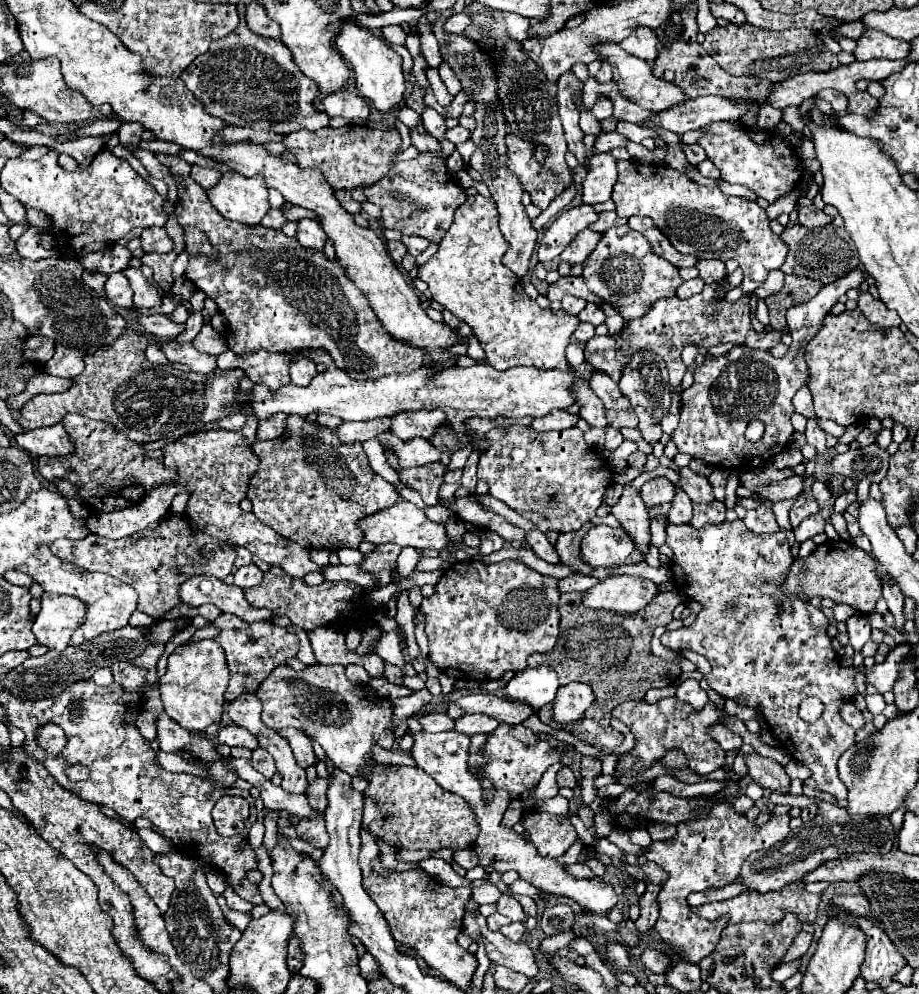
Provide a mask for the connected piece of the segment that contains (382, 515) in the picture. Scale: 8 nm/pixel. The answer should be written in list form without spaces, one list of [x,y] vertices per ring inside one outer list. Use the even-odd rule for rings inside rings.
[[[399,500],[395,506],[377,512],[365,520],[361,520],[361,530],[365,532],[365,540],[373,542],[373,544],[399,544],[399,546],[413,546],[413,548],[445,548],[449,542],[449,536],[445,532],[445,526],[439,522],[433,522],[425,516],[423,508],[417,508],[415,504],[407,502],[407,500]]]

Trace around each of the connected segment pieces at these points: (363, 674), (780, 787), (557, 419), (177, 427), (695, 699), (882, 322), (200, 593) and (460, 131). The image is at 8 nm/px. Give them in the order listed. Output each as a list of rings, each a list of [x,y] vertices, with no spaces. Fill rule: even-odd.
[[[357,664],[347,665],[345,667],[345,673],[347,678],[357,685],[367,685],[370,680],[368,672]]]
[[[751,754],[747,756],[747,768],[749,768],[749,776],[763,788],[769,788],[773,792],[781,792],[781,794],[789,794],[789,786],[791,786],[791,778],[785,774],[785,770],[769,760],[763,758],[759,754]]]
[[[553,410],[549,412],[549,416],[543,418],[535,418],[531,428],[537,432],[551,432],[551,430],[565,430],[565,428],[573,428],[579,420],[579,414],[571,414],[567,410]]]
[[[127,328],[113,344],[99,348],[95,354],[89,354],[83,358],[85,368],[79,376],[73,378],[73,386],[67,392],[61,394],[37,394],[21,408],[21,417],[18,423],[27,430],[51,426],[53,422],[61,422],[65,414],[81,414],[91,420],[103,420],[111,422],[117,432],[127,434],[131,440],[137,442],[153,442],[153,440],[163,440],[163,438],[179,438],[183,434],[189,434],[195,428],[203,428],[209,422],[221,420],[221,404],[229,400],[229,392],[239,386],[241,376],[245,374],[241,368],[233,370],[219,370],[213,374],[199,374],[199,372],[187,372],[173,368],[169,364],[165,366],[155,366],[149,364],[145,358],[145,348],[149,346],[149,338],[145,332],[131,330]],[[77,380],[85,380],[85,386],[79,386]]]
[[[689,678],[689,680],[685,680],[685,682],[679,684],[679,688],[677,688],[677,698],[693,704],[693,708],[703,708],[705,702],[709,702],[707,692],[705,692],[705,690],[699,686],[699,682],[693,680],[693,678]]]
[[[861,292],[857,304],[859,304],[861,312],[865,314],[865,318],[871,324],[877,324],[879,328],[889,328],[889,326],[899,326],[901,324],[901,318],[897,316],[897,312],[889,312],[881,304],[881,300],[873,298],[869,292]]]
[[[193,576],[181,586],[181,600],[187,606],[215,604],[221,612],[233,614],[243,622],[273,622],[275,614],[267,608],[253,608],[243,596],[243,588],[229,586],[215,576]]]
[[[455,126],[455,128],[451,128],[451,130],[447,130],[445,132],[445,138],[449,140],[449,142],[453,142],[453,144],[461,144],[461,142],[465,142],[467,138],[469,138],[469,130],[467,128],[463,128],[463,126]]]

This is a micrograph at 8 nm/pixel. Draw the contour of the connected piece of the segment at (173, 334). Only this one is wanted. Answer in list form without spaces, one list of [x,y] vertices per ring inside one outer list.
[[[131,306],[129,310],[137,316],[139,324],[141,324],[149,334],[153,334],[153,336],[157,336],[157,338],[173,340],[173,338],[177,338],[177,334],[181,334],[181,332],[185,330],[183,324],[171,322],[165,314],[151,314],[151,316],[145,316],[145,314],[141,314],[135,306]]]

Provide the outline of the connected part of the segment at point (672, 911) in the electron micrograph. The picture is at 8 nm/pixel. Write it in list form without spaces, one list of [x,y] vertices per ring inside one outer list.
[[[713,804],[709,810],[697,812],[695,818],[677,824],[677,834],[669,840],[653,842],[645,852],[645,860],[655,862],[663,868],[669,878],[661,886],[657,896],[659,902],[659,920],[655,930],[669,946],[673,954],[683,954],[689,962],[697,964],[701,958],[709,956],[715,946],[721,930],[725,928],[725,920],[729,916],[721,916],[717,920],[705,920],[691,912],[687,904],[687,896],[691,892],[701,892],[709,888],[723,888],[739,878],[741,864],[751,852],[771,848],[779,840],[785,840],[789,834],[789,816],[771,816],[771,820],[763,826],[755,826],[747,820],[745,814],[733,810],[731,804]]]

